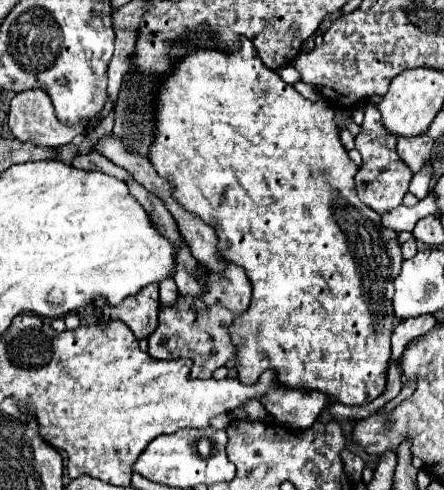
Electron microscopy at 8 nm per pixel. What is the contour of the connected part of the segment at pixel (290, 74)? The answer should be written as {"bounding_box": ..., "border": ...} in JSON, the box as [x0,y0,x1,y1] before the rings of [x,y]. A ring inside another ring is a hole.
{"bounding_box":[276,64,300,84],"border":[[[286,64],[282,68],[276,70],[280,74],[280,78],[286,82],[286,84],[296,84],[300,80],[300,74],[296,74],[296,68],[292,64]]]}

